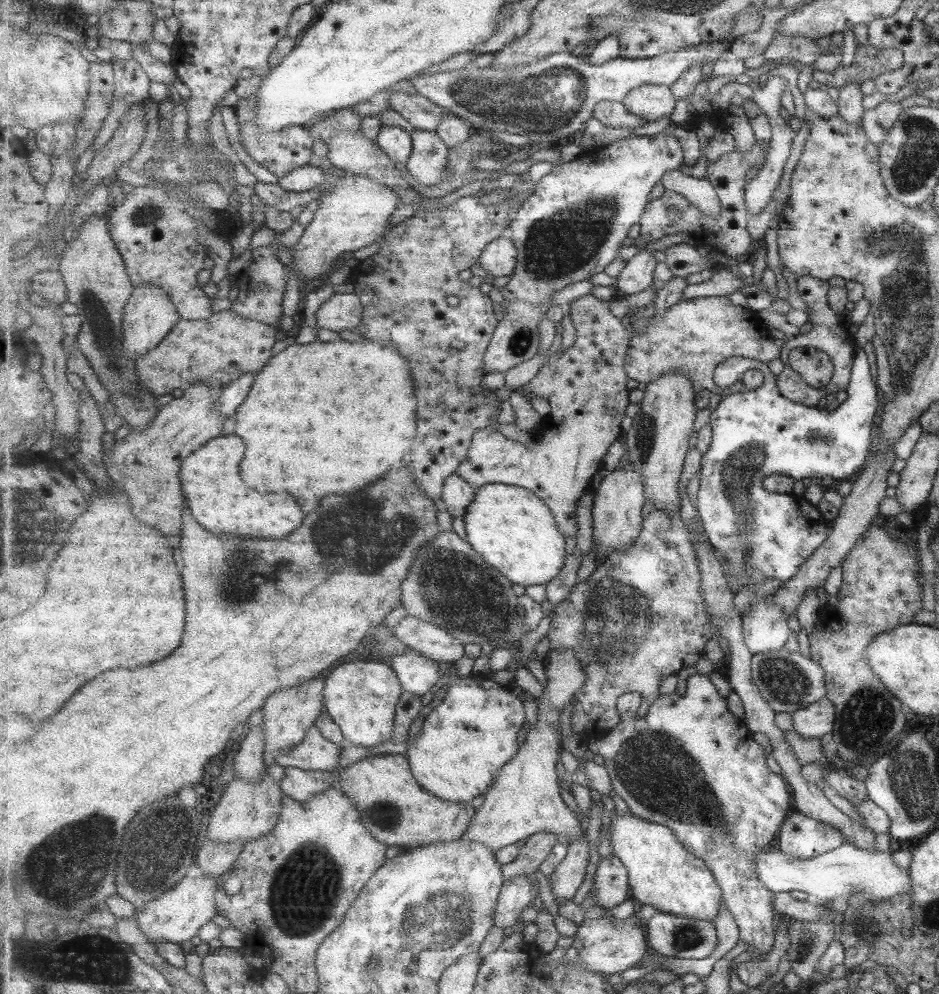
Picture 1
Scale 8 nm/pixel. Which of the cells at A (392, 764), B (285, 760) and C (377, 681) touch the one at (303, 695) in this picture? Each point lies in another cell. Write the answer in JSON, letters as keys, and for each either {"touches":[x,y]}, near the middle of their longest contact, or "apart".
{"A":"apart","B":{"touches":[294,746]},"C":{"touches":[324,691]}}

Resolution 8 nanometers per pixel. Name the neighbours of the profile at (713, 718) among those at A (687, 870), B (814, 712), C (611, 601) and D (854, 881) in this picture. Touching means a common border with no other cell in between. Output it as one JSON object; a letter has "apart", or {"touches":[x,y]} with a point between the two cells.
{"A":{"touches":[685,846]},"B":"apart","C":{"touches":[608,732]},"D":{"touches":[758,873]}}

